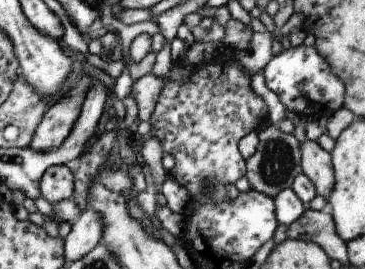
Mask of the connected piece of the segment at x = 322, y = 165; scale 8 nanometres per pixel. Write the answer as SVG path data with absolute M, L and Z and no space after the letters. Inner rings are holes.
M305 140L300 143L302 151L302 173L316 187L318 195L327 199L334 184L334 167L332 155L315 140Z

